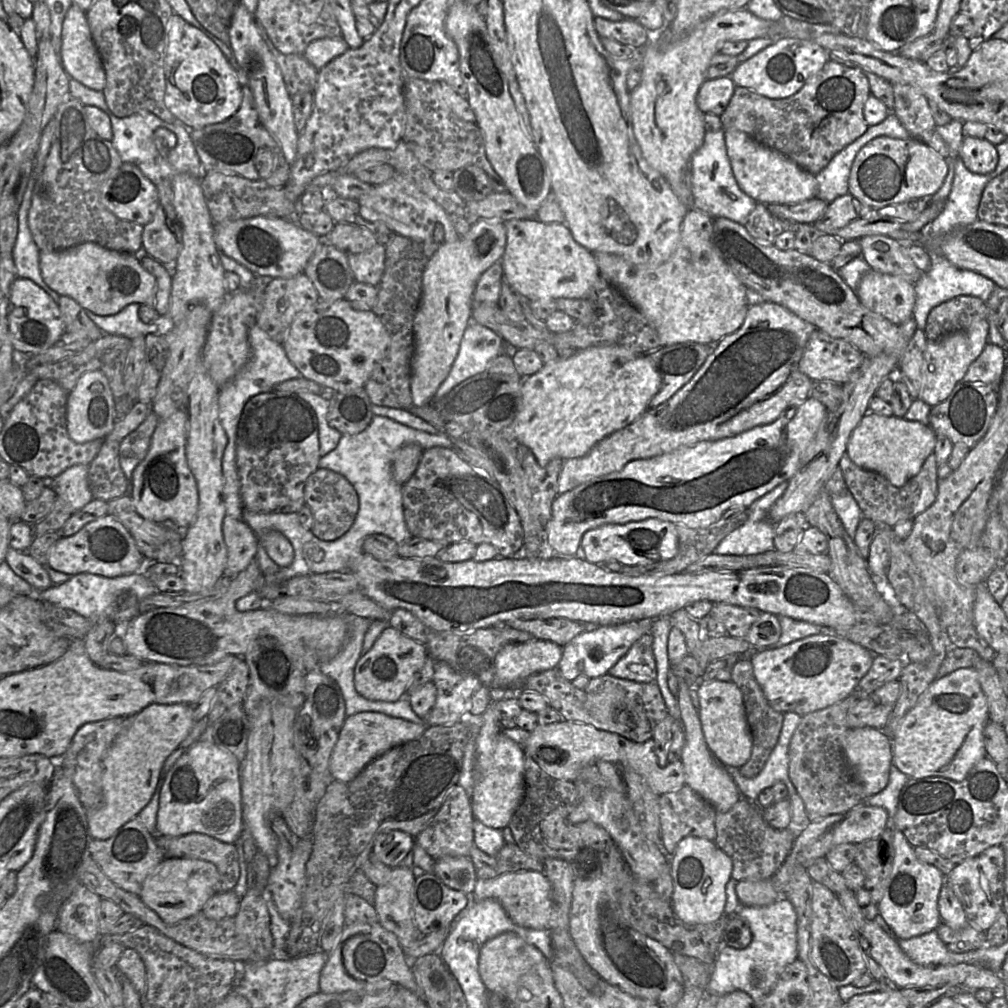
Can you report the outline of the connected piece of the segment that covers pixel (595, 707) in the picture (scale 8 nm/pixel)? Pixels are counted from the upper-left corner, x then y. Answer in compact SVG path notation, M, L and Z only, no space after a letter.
M556 667L529 676L520 689L536 691L543 695L562 719L583 722L634 742L651 739L656 725L669 715L656 681L640 683L606 673L590 679L584 689L579 689L565 679Z

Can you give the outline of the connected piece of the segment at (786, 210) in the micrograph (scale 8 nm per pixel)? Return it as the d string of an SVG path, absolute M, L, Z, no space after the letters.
M814 198L797 204L766 205L768 210L776 217L801 224L812 224L825 213L829 203Z

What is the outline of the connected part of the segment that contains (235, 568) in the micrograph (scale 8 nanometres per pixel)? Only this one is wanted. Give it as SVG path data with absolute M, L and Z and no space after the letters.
M226 515L222 525L227 547L227 562L224 576L235 578L249 564L256 560L258 538L242 520Z

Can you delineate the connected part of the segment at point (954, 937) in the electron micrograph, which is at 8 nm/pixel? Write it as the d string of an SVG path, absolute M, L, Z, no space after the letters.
M941 923L936 929L939 938L954 953L964 953L981 948L984 945L984 934L976 927L969 924L962 929L953 929Z

